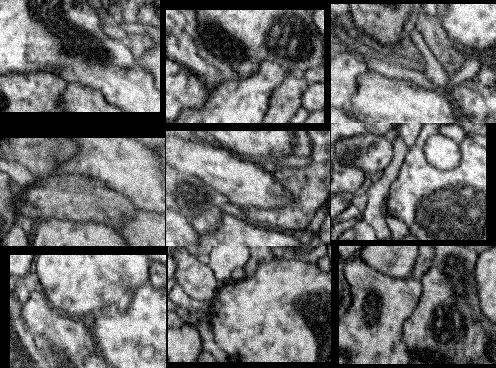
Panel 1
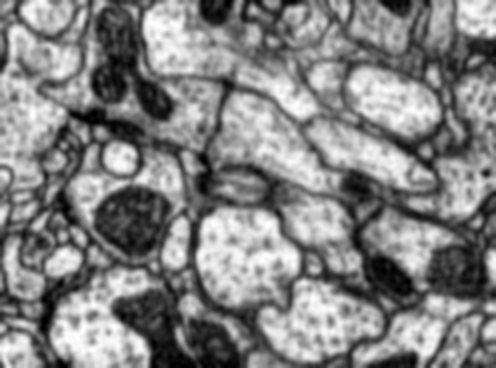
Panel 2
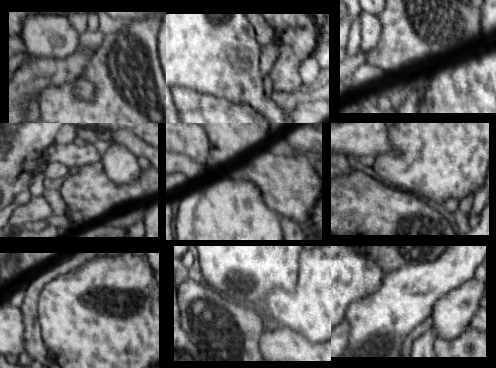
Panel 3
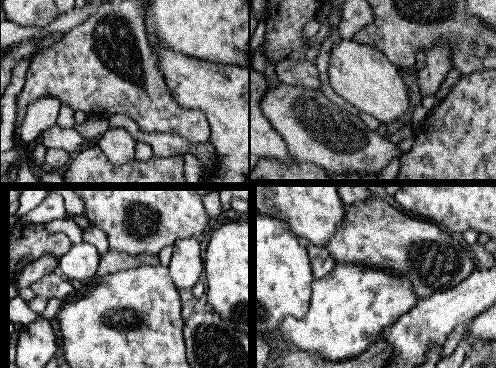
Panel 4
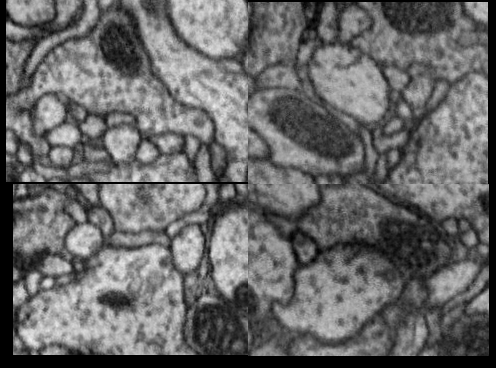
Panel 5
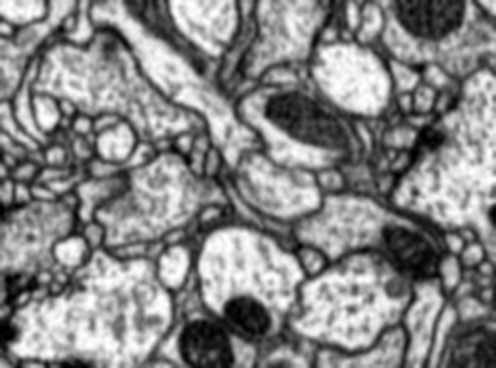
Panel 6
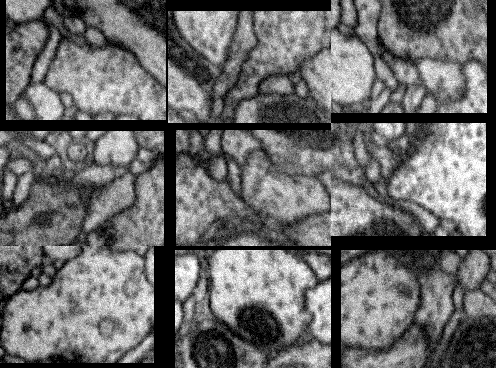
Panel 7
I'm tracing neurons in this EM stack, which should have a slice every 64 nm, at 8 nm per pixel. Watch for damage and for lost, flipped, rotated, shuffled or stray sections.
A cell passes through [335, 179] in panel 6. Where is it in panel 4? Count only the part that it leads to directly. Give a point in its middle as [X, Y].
[352, 192]

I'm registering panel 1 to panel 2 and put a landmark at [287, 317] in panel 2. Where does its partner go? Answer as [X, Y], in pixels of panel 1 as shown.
[131, 326]

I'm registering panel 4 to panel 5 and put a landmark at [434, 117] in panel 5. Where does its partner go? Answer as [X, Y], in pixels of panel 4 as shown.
[445, 111]

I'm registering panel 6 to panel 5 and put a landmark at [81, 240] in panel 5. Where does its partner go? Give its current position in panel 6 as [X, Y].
[69, 254]

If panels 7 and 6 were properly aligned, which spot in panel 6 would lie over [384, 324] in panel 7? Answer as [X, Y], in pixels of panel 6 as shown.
[374, 319]

